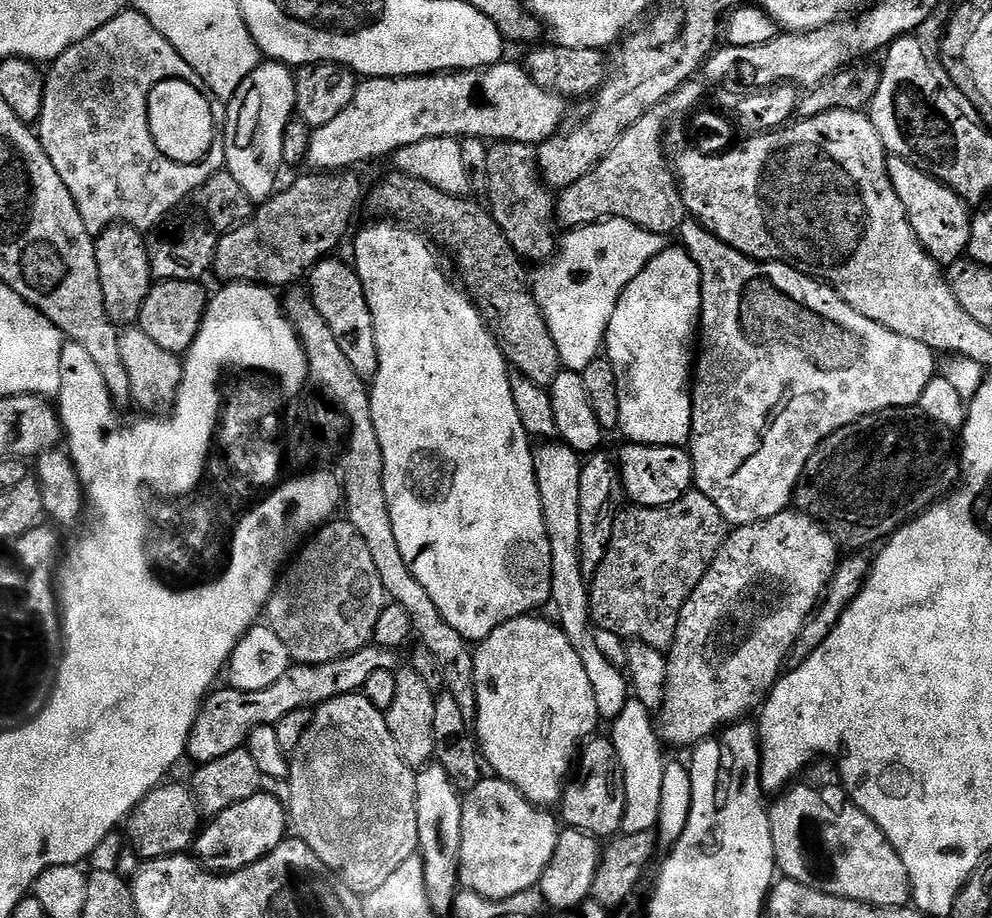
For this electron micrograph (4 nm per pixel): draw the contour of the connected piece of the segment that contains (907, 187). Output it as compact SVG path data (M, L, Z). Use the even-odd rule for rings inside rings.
M889 155L888 173L898 198L902 198L902 206L906 206L910 226L929 256L935 258L941 266L961 259L970 242L973 213L969 205L953 188L948 188L941 180L935 180L930 174L918 170L918 166L903 160L901 156Z

